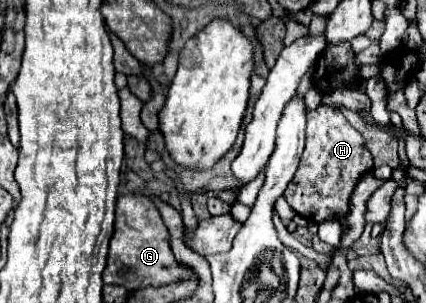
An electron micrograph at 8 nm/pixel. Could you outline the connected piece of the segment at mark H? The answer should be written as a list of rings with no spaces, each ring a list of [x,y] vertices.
[[[318,105],[306,117],[306,147],[300,157],[298,171],[288,183],[284,197],[290,207],[312,223],[330,219],[346,219],[350,211],[350,197],[358,181],[372,171],[372,155],[362,133],[358,133],[338,107]]]

